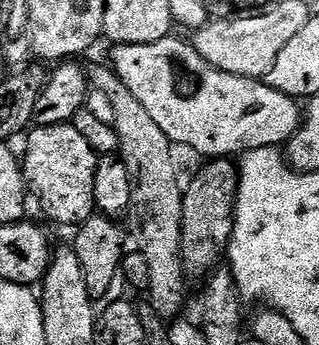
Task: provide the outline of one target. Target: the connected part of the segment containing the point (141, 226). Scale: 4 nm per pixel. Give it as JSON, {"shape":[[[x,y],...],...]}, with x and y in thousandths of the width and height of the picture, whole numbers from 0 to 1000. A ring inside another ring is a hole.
{"shape":[[[339,186],[276,191],[273,220],[288,267],[335,275],[348,287],[348,310],[361,319],[361,359],[351,362],[367,386],[367,426],[379,470],[398,484],[398,507],[411,507],[417,551],[411,554],[411,632],[417,629],[417,675],[429,684],[426,730],[461,751],[461,788],[473,797],[473,832],[461,841],[461,878],[486,890],[502,919],[555,925],[571,916],[567,893],[580,884],[580,777],[567,748],[567,649],[574,646],[574,536],[555,528],[555,478],[542,470],[549,423],[511,391],[511,380],[486,359],[486,345],[461,333],[461,322],[398,264],[398,241],[373,229],[373,217]]]}

